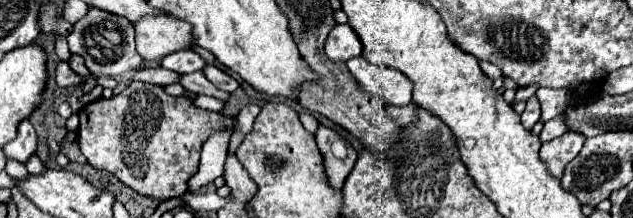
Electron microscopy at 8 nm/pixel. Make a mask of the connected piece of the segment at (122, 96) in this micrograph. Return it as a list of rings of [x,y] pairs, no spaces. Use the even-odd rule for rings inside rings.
[[[131,82],[123,92],[113,98],[99,98],[79,112],[79,148],[89,164],[97,170],[107,170],[115,174],[125,186],[135,190],[141,196],[153,200],[167,200],[187,192],[187,180],[197,172],[201,146],[217,130],[235,130],[235,118],[219,112],[209,112],[197,108],[187,96],[169,96],[161,86],[147,82]]]

